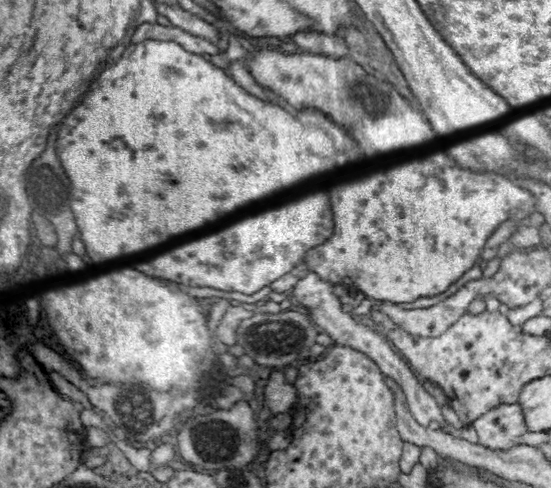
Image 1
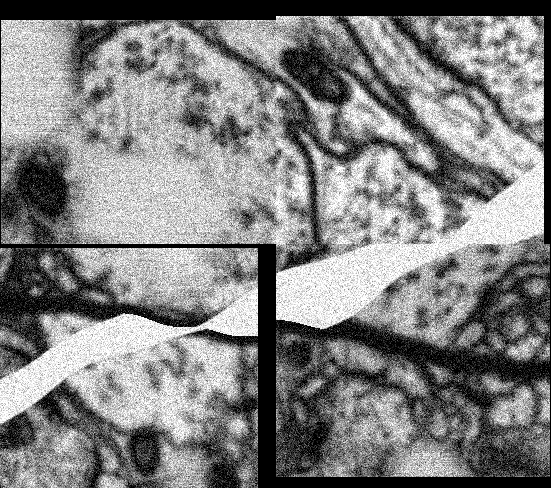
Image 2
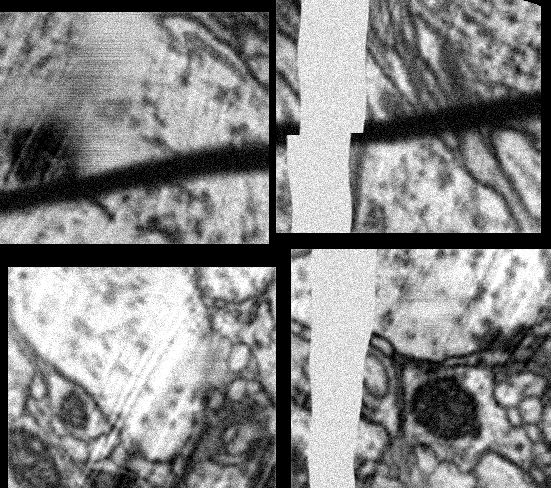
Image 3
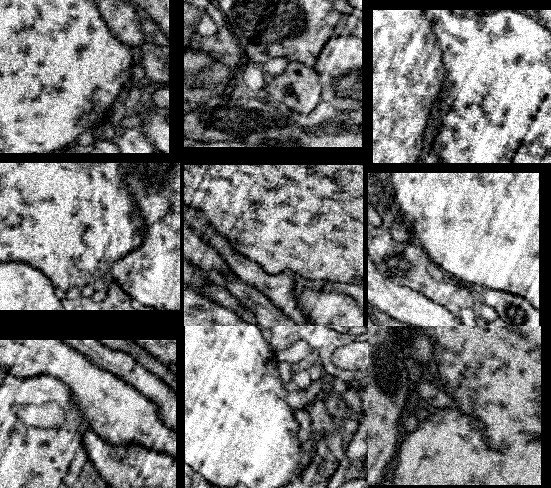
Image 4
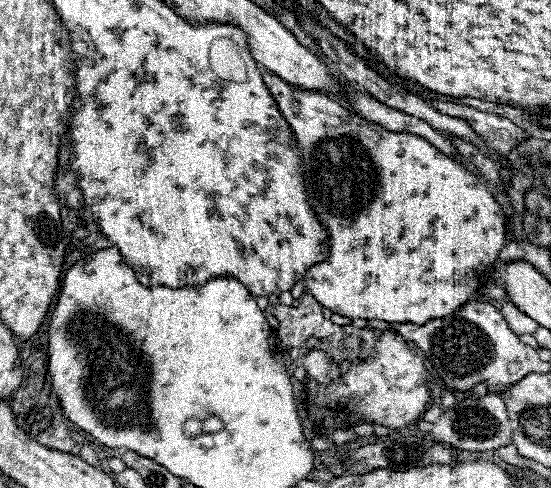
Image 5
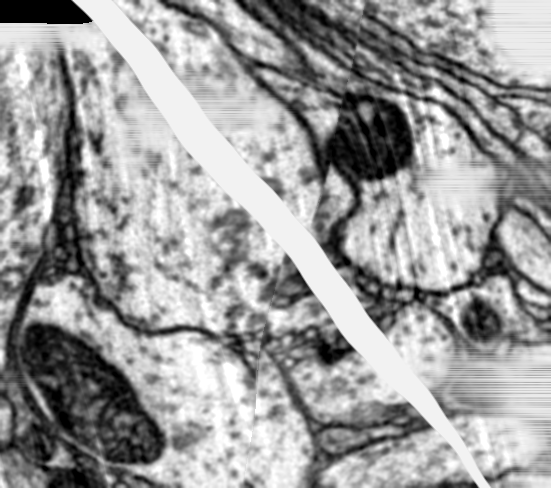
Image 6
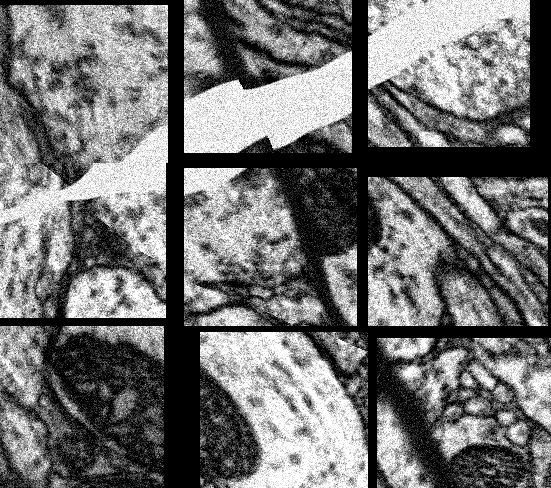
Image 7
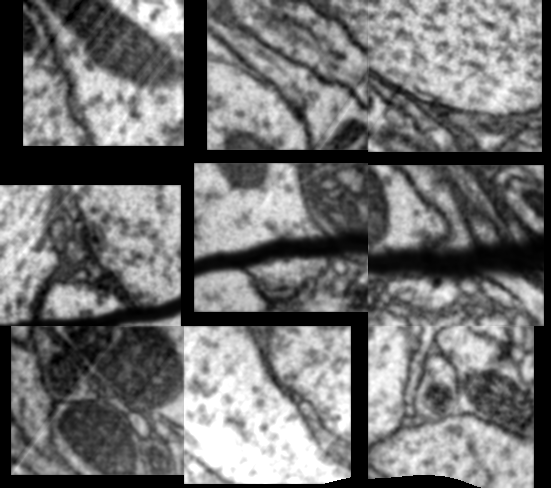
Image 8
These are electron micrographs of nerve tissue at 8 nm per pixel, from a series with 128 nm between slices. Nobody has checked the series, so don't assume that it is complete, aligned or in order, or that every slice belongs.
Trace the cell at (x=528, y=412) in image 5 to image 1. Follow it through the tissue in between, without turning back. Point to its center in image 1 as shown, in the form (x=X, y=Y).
(x=546, y=405)

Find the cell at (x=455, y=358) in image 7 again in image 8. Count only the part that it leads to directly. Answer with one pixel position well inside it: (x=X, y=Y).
(x=437, y=289)

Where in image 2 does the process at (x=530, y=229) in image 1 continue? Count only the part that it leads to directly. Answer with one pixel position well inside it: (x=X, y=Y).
(x=533, y=287)

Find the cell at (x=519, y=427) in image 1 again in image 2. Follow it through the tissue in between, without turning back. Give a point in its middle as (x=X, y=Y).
(x=521, y=409)

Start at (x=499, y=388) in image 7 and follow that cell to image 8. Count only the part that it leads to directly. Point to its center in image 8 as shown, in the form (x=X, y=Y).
(x=514, y=328)

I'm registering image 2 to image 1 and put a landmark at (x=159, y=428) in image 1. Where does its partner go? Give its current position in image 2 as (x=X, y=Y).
(x=165, y=452)

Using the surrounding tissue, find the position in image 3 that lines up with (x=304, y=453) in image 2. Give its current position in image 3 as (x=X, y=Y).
(x=212, y=451)

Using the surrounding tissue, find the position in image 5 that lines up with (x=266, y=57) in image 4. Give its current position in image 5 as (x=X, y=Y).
(x=463, y=396)

